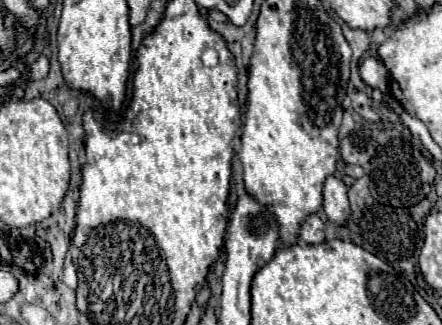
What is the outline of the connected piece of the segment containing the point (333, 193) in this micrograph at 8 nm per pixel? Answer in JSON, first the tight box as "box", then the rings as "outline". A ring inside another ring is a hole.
{"box":[324,176,350,226],"outline":[[[330,176],[324,182],[324,214],[332,224],[344,226],[344,222],[350,220],[350,204],[346,196],[346,186],[342,180]]]}

